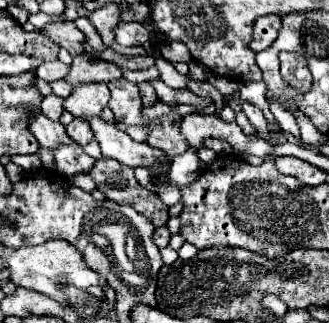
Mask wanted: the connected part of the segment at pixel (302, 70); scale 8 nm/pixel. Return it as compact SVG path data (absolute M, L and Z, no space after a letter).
M281 52L279 54L280 73L284 80L291 83L295 90L298 87L298 92L306 92L306 90L310 90L310 84L312 84L312 76L310 76L306 59L299 55L298 67L295 57L291 54L288 52Z

